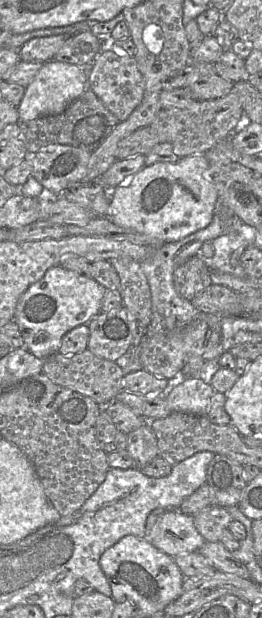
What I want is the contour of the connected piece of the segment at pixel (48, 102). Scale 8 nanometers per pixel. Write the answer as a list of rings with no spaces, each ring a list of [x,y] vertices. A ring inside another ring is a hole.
[[[57,60],[48,61],[25,89],[19,105],[19,121],[60,114],[87,89],[89,89],[87,68]]]

